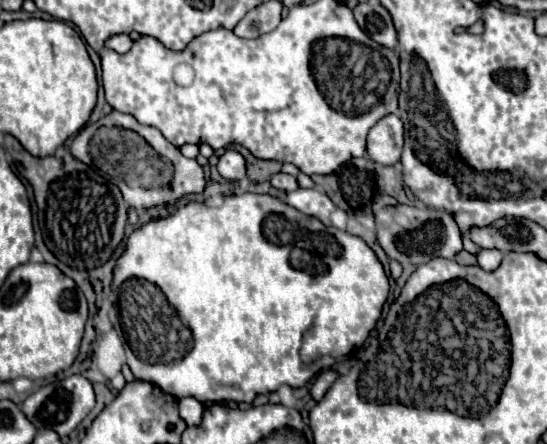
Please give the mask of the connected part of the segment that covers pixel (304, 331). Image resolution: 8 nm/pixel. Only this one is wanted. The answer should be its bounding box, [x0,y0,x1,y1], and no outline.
[111,194,390,404]

